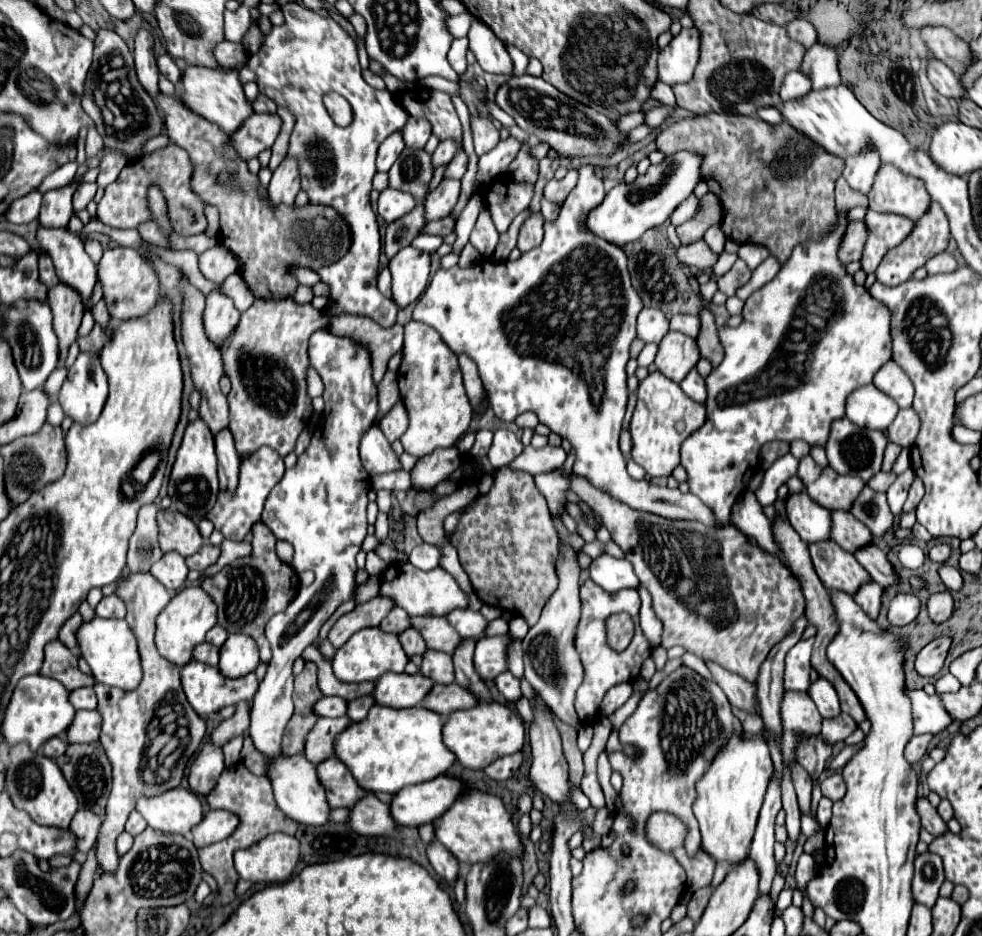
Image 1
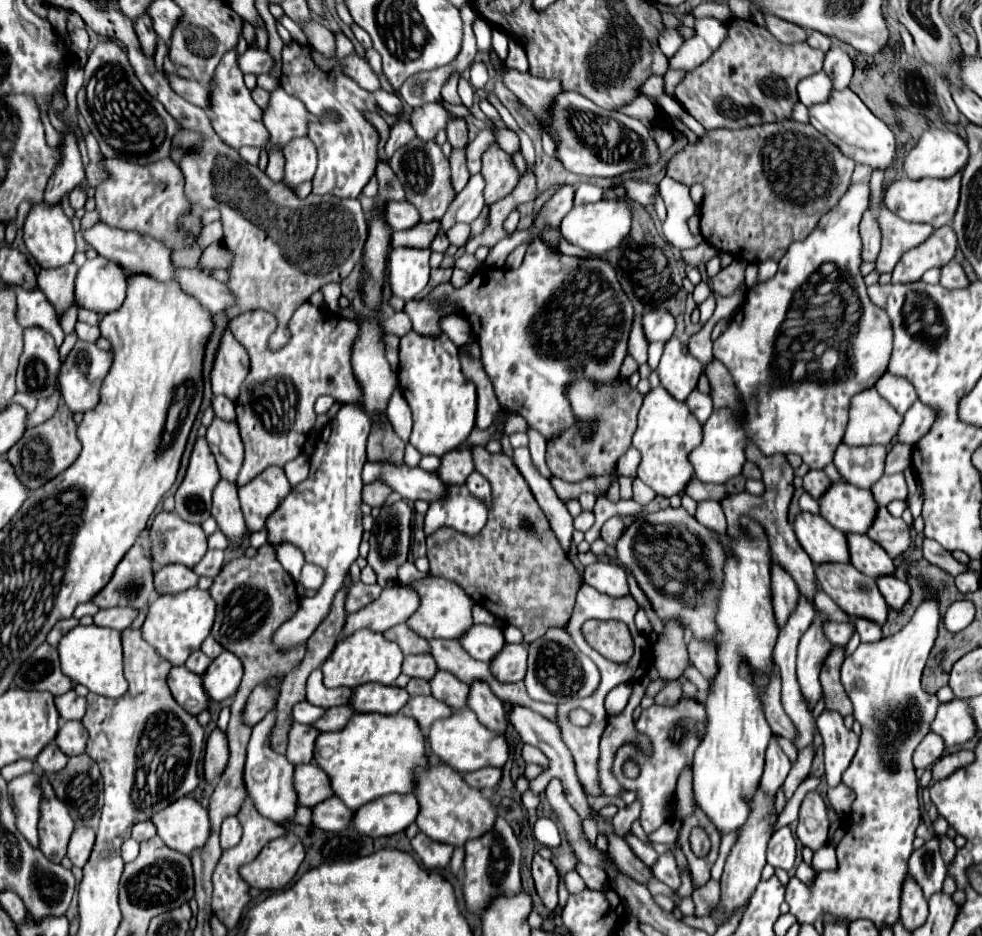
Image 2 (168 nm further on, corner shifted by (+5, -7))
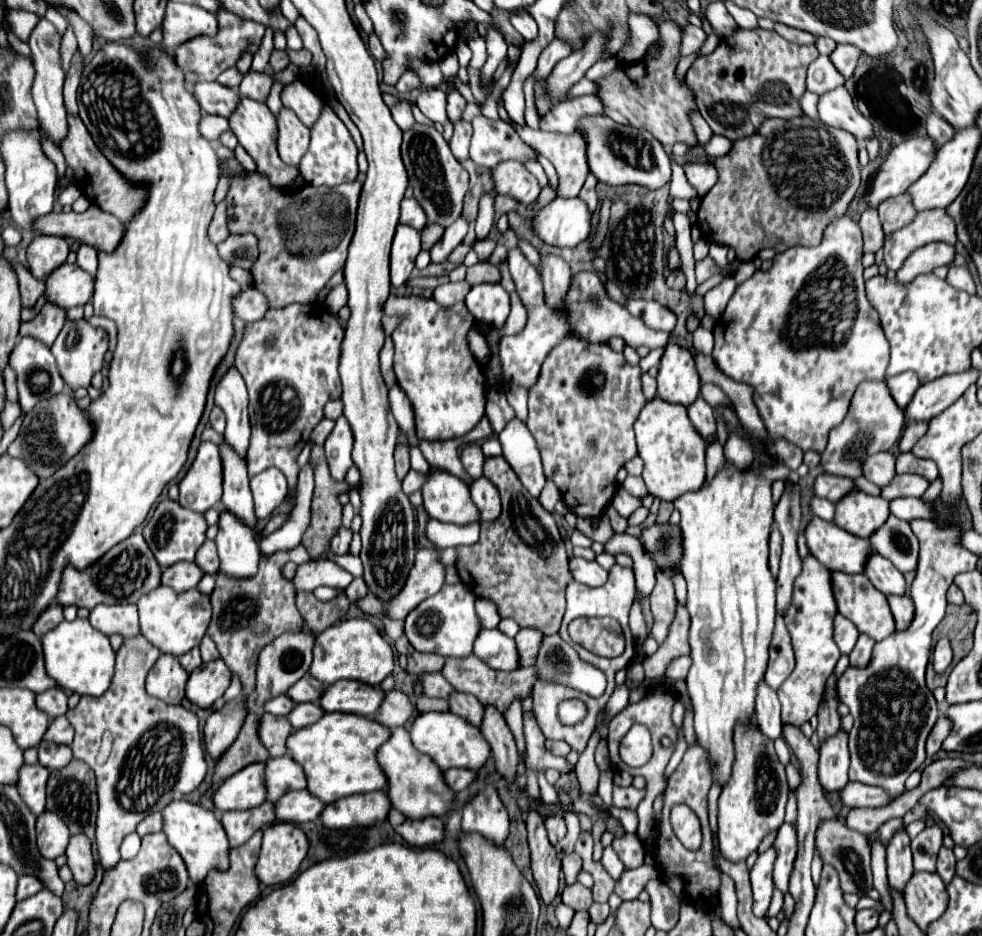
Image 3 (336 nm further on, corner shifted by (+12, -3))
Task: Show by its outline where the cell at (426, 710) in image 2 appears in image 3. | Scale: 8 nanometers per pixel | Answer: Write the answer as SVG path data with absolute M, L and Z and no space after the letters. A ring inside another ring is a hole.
M391 690L387 692L381 708L377 710L375 720L389 728L399 728L399 726L405 726L411 716L413 716L411 698L401 690Z

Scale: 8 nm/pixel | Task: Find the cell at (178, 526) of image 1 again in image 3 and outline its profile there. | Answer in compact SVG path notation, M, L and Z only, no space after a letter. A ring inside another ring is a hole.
M165 498L157 504L151 520L145 524L143 538L149 544L149 548L151 548L153 556L157 558L159 566L167 568L167 566L171 566L175 562L181 562L181 560L195 560L195 554L197 554L199 546L205 542L205 530L207 530L207 524L205 524L203 514L183 510L177 502Z

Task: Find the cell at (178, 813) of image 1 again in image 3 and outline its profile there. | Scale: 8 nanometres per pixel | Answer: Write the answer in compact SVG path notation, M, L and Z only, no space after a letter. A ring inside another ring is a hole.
M175 800L167 808L163 808L161 814L163 814L163 834L167 836L167 842L185 860L189 878L193 882L203 882L211 868L225 870L229 866L227 864L229 842L227 842L223 826L221 826L221 820L211 810L207 810L199 804L191 804L187 800Z

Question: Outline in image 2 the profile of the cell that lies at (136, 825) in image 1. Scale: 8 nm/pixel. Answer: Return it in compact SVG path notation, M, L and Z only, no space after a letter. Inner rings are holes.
M146 820L146 822L138 822L132 830L132 838L142 842L142 840L150 840L152 836L156 834L156 826L152 820Z

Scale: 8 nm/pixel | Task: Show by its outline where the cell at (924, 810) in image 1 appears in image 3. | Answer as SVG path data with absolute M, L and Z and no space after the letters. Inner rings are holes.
M941 846L939 850L939 856L937 856L937 874L941 876L941 880L945 884L949 884L955 876L955 856L953 856L953 850L951 848L945 848Z

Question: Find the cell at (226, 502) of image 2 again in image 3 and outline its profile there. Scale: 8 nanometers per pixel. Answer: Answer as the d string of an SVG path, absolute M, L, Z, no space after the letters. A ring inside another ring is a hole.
M225 508L219 516L215 544L221 558L221 572L233 578L255 576L259 564L259 544L255 542L255 534L253 530L243 528L243 524L239 524L239 520L235 520Z

